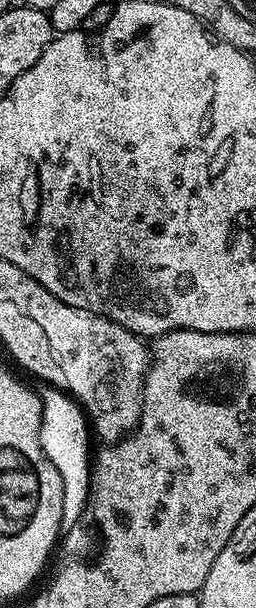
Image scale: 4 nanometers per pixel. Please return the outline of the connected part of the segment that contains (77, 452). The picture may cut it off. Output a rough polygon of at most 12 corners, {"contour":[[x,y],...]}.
{"contour":[[45,384],[40,443],[63,480],[61,534],[89,501],[89,422]]}

